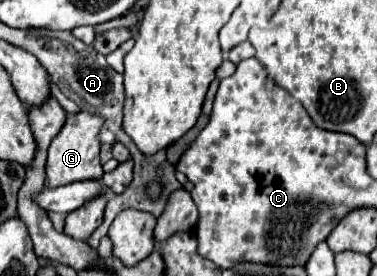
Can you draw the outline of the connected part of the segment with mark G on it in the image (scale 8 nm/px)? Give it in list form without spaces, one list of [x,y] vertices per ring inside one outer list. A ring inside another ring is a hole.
[[[81,110],[77,114],[67,114],[67,120],[59,134],[51,140],[49,146],[49,158],[47,158],[47,182],[45,186],[57,188],[61,184],[71,184],[71,182],[83,182],[89,178],[101,180],[103,168],[99,162],[99,130],[103,128],[103,118],[97,114],[91,114],[87,110]]]

